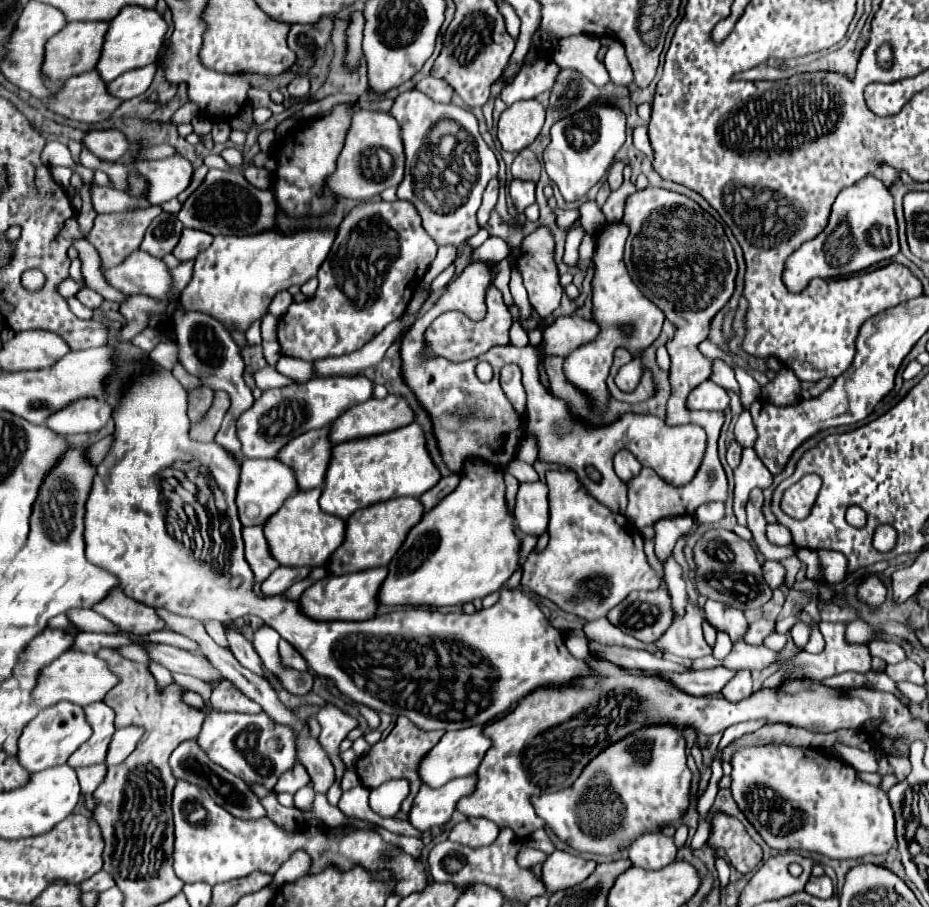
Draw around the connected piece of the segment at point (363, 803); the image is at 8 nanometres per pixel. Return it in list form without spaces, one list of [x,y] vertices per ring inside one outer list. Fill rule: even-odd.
[[[362,785],[346,791],[346,801],[340,801],[338,809],[344,815],[350,815],[350,817],[362,817],[362,819],[368,819],[368,821],[376,821],[378,817],[368,807],[368,793],[370,791]]]

